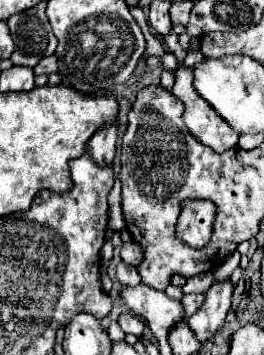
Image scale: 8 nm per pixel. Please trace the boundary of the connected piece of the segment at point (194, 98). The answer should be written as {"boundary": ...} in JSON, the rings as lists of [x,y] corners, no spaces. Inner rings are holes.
{"boundary":[[[179,66],[175,74],[175,86],[171,90],[183,104],[183,122],[189,132],[215,152],[225,152],[237,144],[237,134],[225,120],[205,102],[193,88],[193,70]]]}

